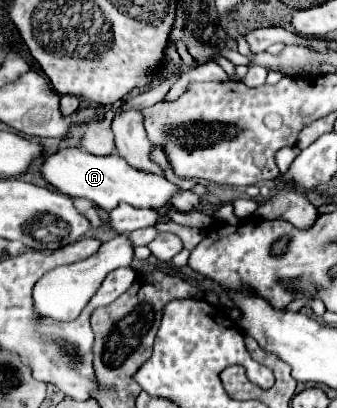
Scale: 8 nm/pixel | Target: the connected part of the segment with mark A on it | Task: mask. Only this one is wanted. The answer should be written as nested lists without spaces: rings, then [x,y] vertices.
[[[63,147],[63,149],[57,149],[53,155],[45,157],[41,165],[41,177],[49,185],[53,185],[59,193],[69,197],[89,199],[105,211],[115,209],[119,203],[129,203],[133,207],[163,207],[167,205],[169,197],[177,189],[177,185],[173,185],[165,177],[157,177],[145,171],[133,169],[119,155],[97,157],[97,155],[85,153],[79,147]]]

